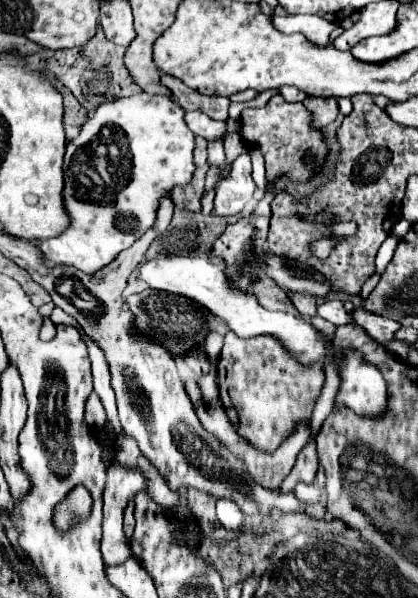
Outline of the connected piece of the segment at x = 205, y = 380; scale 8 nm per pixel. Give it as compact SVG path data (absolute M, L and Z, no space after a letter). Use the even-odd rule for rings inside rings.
M216 371L204 375L200 379L200 389L202 389L202 395L206 399L218 399L218 383L216 383Z

